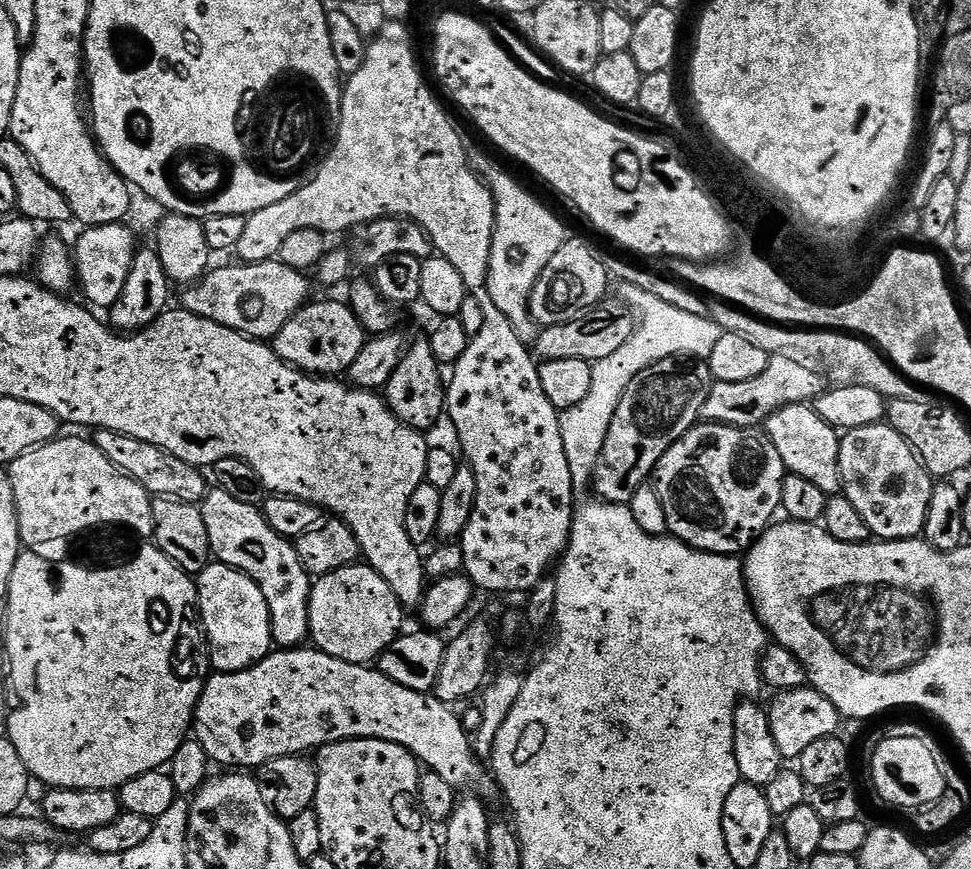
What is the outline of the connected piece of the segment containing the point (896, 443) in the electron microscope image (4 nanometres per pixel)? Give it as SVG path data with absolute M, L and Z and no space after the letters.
M887 423L858 427L841 437L839 446L839 474L841 489L859 516L867 524L869 533L882 540L908 540L919 537L924 531L930 500L933 477L929 476L924 463L916 456L900 434Z

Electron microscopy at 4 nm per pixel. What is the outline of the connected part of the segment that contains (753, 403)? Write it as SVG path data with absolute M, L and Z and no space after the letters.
M776 354L769 359L766 370L762 370L758 378L749 378L746 382L715 381L700 415L710 424L760 428L772 412L777 412L787 404L807 404L815 401L825 388L826 381L823 376L814 374L814 370L806 370L806 366L798 366L794 358Z

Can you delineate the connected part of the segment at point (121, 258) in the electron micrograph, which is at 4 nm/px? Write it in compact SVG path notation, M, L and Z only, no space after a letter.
M124 222L106 226L93 224L83 229L84 233L76 240L76 248L74 244L74 276L78 288L80 284L84 291L83 299L93 309L112 309L114 302L118 302L118 294L122 294L122 286L126 286L126 278L130 278L130 266L136 257L138 243L128 226Z

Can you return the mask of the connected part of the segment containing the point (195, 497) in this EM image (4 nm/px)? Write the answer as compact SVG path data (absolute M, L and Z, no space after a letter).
M105 428L95 429L94 442L98 450L102 450L106 458L110 458L114 467L137 480L153 497L199 505L210 491L209 481L208 484L204 481L205 473L201 469L174 458L150 442L142 442L138 438L130 438L126 434L118 434Z

